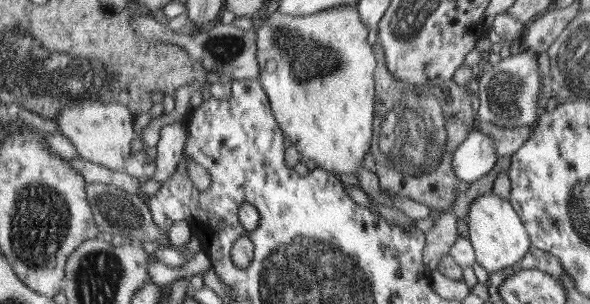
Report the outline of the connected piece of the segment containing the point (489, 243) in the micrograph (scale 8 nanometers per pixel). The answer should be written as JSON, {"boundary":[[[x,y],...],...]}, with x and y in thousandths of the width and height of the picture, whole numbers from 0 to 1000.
{"boundary":[[[832,632],[807,648],[795,674],[793,783],[803,816],[807,862],[829,895],[846,895],[876,868],[900,816],[898,783],[859,655]]]}

